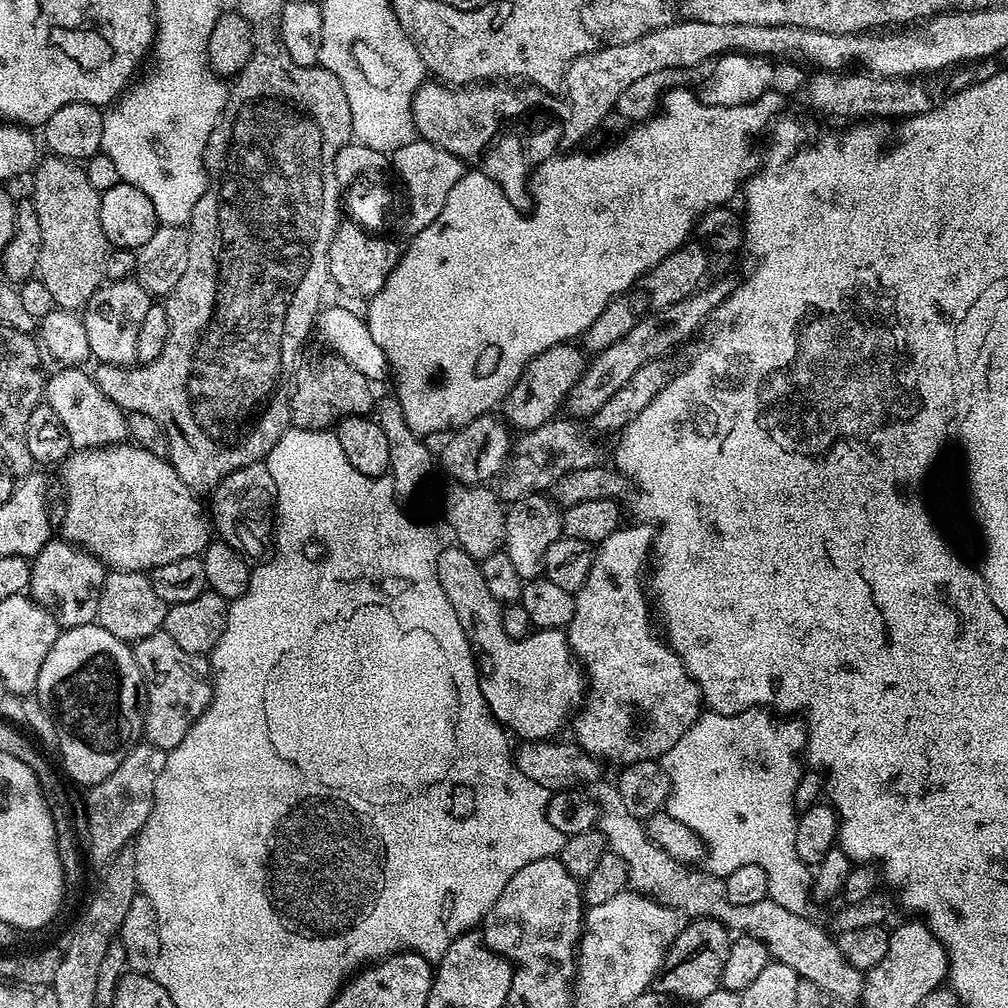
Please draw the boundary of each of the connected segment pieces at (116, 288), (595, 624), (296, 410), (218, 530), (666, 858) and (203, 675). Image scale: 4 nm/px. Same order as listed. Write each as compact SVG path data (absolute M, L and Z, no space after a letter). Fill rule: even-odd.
M135 278L110 280L100 285L82 309L91 355L101 364L131 365L138 350L138 330L146 319L153 297Z
M632 522L629 528L627 528L627 526L621 526L616 529L614 534L610 534L610 538L606 538L600 544L595 545L592 554L590 574L586 578L584 585L574 594L576 598L574 618L566 629L568 647L572 649L572 654L576 657L586 677L586 695L582 701L582 707L570 724L570 728L576 731L576 736L574 736L575 743L579 744L580 749L588 753L588 755L596 757L596 759L601 762L607 762L607 760L609 760L610 763L616 764L615 766L633 764L639 760L656 760L664 756L666 750L670 750L670 746L674 746L674 742L678 742L678 738L682 738L682 734L686 734L686 730L690 730L690 726L694 726L694 722L700 717L702 711L700 683L686 670L686 666L680 660L680 655L678 655L673 648L669 648L661 637L659 640L659 638L652 633L652 620L648 617L647 610L644 609L644 592L646 596L646 588L645 585L643 588L643 586L636 581L636 575L644 568L644 551L646 551L647 548L649 551L649 549L653 547L653 544L653 525L643 522Z
M325 355L312 356L295 369L294 387L290 392L290 424L293 428L323 432L347 416L367 416L373 411L374 388L370 381L339 356Z
M267 463L242 466L226 474L226 478L222 478L222 482L218 482L218 486L210 494L210 500L210 524L215 535L245 557L256 562L263 561L274 547L276 514L276 483L274 478L270 478Z
M601 778L590 786L592 801L600 807L598 829L603 834L607 851L622 858L628 871L628 884L637 892L658 898L661 904L675 908L688 918L717 920L729 933L758 938L768 948L769 957L775 963L790 966L801 980L809 980L841 1005L857 1003L864 989L865 973L850 964L838 950L835 939L823 932L808 916L790 914L786 906L778 906L771 898L738 906L726 898L723 879L696 866L679 864L666 850L654 846L645 825L624 804L611 779ZM701 870L701 872L699 872ZM688 915L688 916L687 916ZM828 936L829 937L828 937Z
M163 630L135 641L134 651L146 701L143 739L165 750L177 748L212 701L209 661L204 656L186 654Z

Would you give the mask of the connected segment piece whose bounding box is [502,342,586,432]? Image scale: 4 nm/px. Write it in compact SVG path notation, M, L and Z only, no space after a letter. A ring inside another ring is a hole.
M575 343L556 344L538 354L520 376L520 381L508 391L502 401L503 419L513 429L520 428L524 432L532 432L538 426L548 423L561 411L571 388L580 382L580 376L586 369L586 356Z

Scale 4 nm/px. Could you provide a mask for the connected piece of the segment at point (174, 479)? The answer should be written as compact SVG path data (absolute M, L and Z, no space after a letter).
M121 442L99 448L81 448L73 451L68 459L64 461L62 471L64 471L64 488L68 491L68 509L65 510L64 517L58 520L59 535L67 540L69 544L74 544L77 548L83 548L90 555L95 556L104 565L105 569L117 572L147 573L151 569L162 566L166 562L174 562L178 558L200 556L204 549L208 547L210 543L210 524L206 519L205 509L204 512L200 509L200 504L196 501L199 500L197 493L191 492L186 486L186 482L182 482L182 478L178 478L174 466L165 457L156 456L135 443Z

